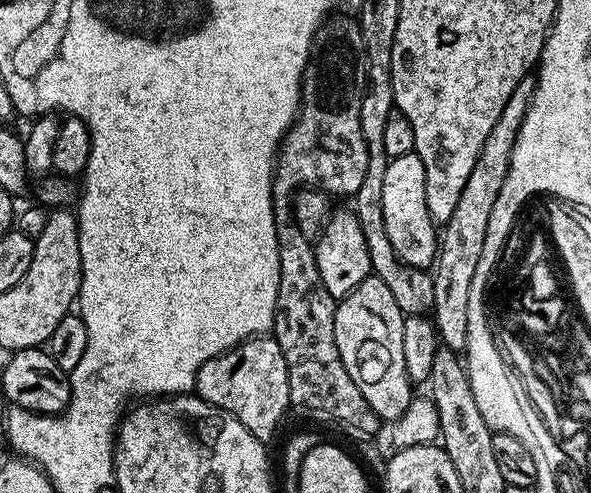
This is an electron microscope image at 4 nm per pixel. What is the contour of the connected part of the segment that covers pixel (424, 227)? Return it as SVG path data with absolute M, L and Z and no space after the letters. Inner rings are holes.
M418 154L396 156L387 161L384 172L384 228L400 260L415 268L435 265L440 230L428 212L428 199L424 197L424 164L420 164Z

